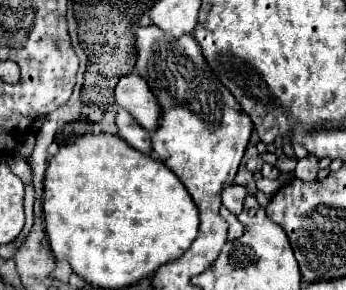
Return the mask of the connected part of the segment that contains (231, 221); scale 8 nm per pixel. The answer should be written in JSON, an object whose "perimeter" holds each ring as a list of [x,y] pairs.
{"perimeter":[[[222,207],[222,217],[228,221],[228,239],[238,239],[242,233],[244,233],[244,229],[242,229],[242,223],[232,215],[232,213],[228,213],[224,207]]]}

